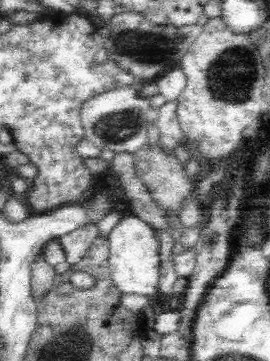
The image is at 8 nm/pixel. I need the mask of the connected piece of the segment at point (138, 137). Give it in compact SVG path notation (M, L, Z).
M137 79L133 86L115 88L88 98L80 108L84 138L100 150L114 153L133 153L148 142L148 125L158 120L159 110L153 108L150 99L139 93L147 82Z

